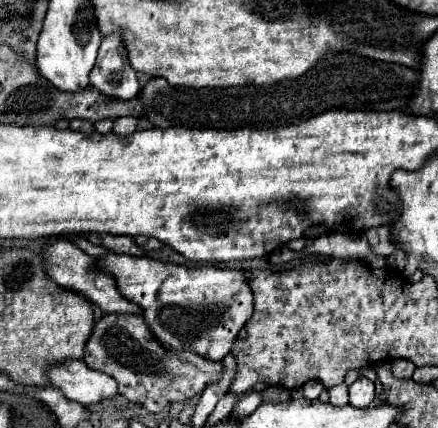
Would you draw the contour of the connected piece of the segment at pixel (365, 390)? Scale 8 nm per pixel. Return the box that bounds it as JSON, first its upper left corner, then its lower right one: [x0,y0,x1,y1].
[349,377,375,407]

